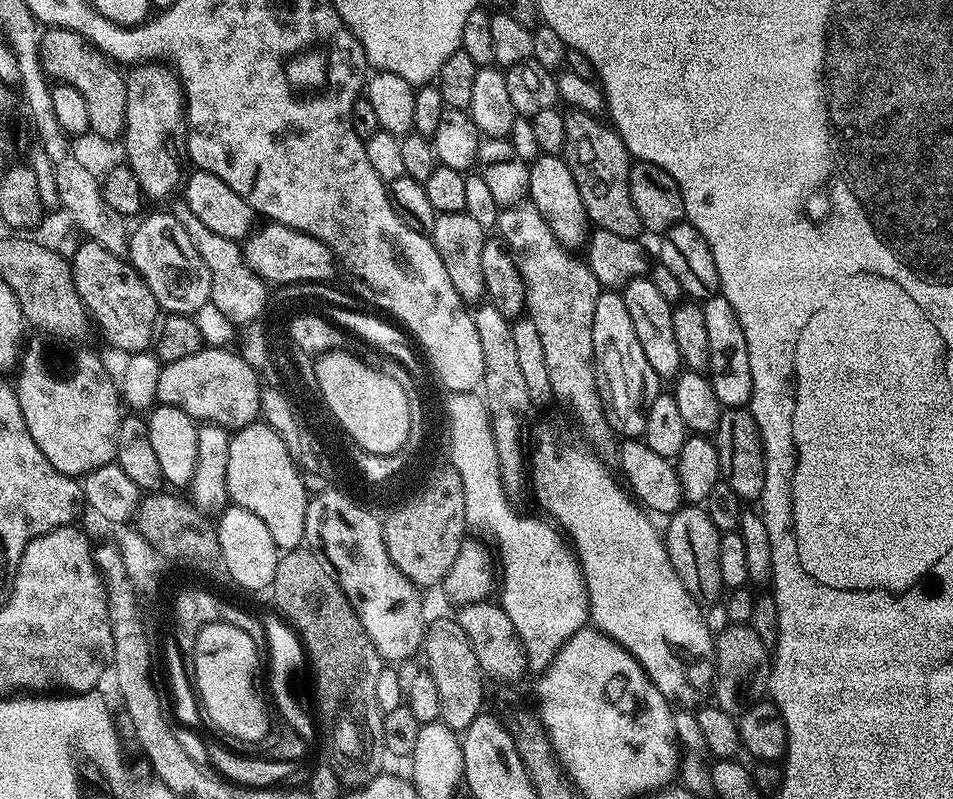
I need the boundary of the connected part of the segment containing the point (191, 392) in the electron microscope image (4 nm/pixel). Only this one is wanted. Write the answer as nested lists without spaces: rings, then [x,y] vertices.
[[[201,347],[200,351],[179,362],[163,365],[158,374],[156,404],[186,410],[197,422],[220,424],[235,430],[257,423],[261,415],[261,381],[256,372],[235,351],[228,348]]]

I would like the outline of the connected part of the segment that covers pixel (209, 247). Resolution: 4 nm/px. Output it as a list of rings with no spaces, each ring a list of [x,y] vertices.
[[[176,202],[176,205],[170,208],[172,215],[186,226],[186,234],[190,234],[190,242],[198,249],[198,254],[202,254],[202,262],[206,262],[206,270],[210,270],[210,294],[212,295],[210,303],[218,306],[226,318],[237,326],[252,326],[256,323],[264,312],[264,307],[268,304],[269,285],[264,279],[251,268],[244,260],[244,249],[237,241],[230,238],[222,238],[214,234],[214,230],[209,230],[203,222],[198,222],[194,214],[183,202]]]

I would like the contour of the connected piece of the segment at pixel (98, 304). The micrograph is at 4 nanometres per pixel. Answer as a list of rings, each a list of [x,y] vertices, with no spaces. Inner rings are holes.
[[[85,239],[70,257],[72,281],[91,323],[100,327],[104,340],[123,354],[145,351],[158,331],[158,305],[150,286],[125,257],[115,256],[98,241]]]

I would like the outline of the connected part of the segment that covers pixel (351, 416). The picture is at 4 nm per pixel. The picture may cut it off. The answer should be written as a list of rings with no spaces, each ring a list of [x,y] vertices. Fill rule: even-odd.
[[[327,352],[315,357],[315,372],[318,386],[326,406],[332,411],[334,419],[341,419],[348,425],[346,435],[359,447],[383,458],[395,457],[407,445],[411,428],[410,396],[392,376],[363,364],[359,356],[351,356],[348,352]]]

